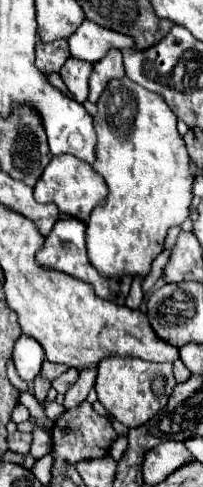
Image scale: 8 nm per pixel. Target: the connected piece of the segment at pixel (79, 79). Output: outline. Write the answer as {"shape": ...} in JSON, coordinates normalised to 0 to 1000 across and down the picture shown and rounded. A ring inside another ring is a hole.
{"shape":[[[345,115],[296,144],[296,156],[305,156],[315,172],[335,177],[365,205],[394,209],[394,214],[433,201],[433,160],[453,152],[453,140],[463,140],[453,127],[384,123],[384,119]]]}

